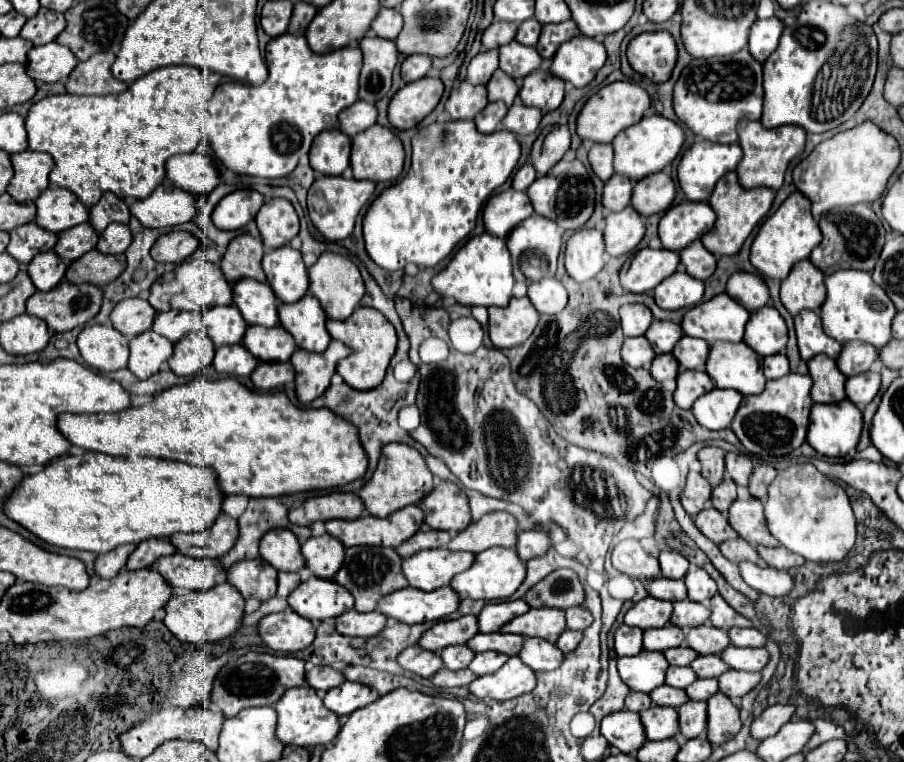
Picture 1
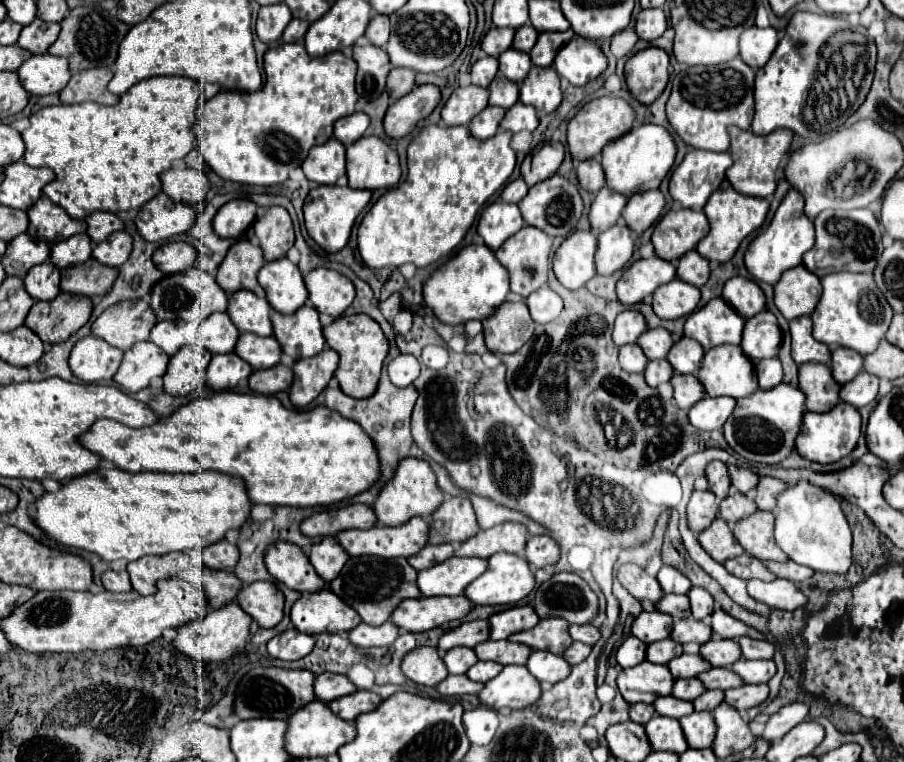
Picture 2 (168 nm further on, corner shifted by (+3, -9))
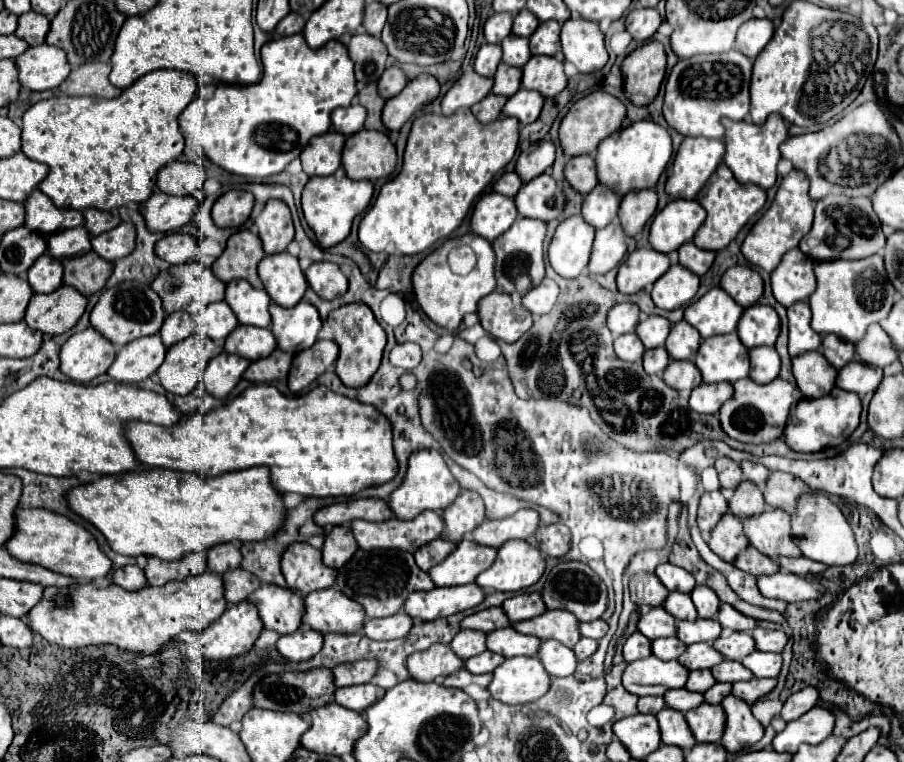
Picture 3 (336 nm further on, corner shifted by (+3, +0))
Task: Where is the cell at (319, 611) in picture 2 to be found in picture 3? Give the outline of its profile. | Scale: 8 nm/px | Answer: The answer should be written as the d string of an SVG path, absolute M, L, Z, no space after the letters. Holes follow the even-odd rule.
M334 587L312 591L310 595L306 595L304 609L306 611L302 615L302 623L320 633L354 633L366 619L360 603L348 599Z

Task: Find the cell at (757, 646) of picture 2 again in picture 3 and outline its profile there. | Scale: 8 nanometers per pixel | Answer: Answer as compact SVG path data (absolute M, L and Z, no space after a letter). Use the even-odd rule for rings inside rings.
M760 627L752 631L752 637L756 641L758 651L772 651L772 653L782 653L788 641L784 631L770 631L770 629L760 629Z

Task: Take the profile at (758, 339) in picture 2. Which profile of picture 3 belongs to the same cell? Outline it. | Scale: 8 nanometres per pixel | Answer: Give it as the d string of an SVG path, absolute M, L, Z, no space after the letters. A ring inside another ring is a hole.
M756 303L744 309L744 315L736 329L740 341L748 349L760 345L774 345L778 339L778 331L780 331L778 313L764 303Z

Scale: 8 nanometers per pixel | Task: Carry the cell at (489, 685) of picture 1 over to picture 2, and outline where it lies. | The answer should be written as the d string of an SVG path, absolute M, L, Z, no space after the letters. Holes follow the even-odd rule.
M504 666L504 670L486 682L478 694L480 702L488 708L526 708L540 698L540 682L528 672L526 666Z

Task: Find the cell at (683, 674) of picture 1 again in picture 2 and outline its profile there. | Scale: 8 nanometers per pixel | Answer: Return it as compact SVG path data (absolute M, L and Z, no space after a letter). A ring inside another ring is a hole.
M688 678L688 680L676 680L672 694L680 700L696 700L704 692L706 686L698 678Z

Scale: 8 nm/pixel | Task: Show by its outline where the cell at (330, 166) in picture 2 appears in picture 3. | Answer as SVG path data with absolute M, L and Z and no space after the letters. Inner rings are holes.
M328 131L324 135L318 135L316 139L310 139L308 147L300 155L300 161L304 159L304 171L314 175L334 175L334 171L342 165L342 147L346 137Z

